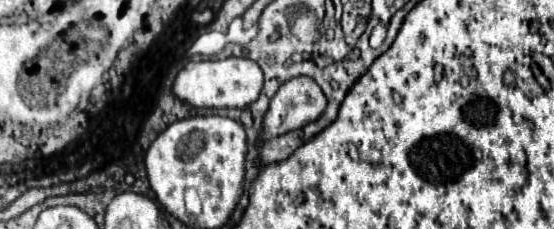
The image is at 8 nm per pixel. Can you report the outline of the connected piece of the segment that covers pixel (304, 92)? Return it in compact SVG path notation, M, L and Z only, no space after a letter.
M298 76L298 78L292 78L288 82L284 82L280 86L280 90L274 94L274 98L270 98L270 108L264 116L264 123L261 132L261 139L263 142L274 138L274 136L280 136L280 134L286 134L286 132L292 132L292 130L300 130L304 128L306 124L318 120L322 116L322 112L326 110L326 96L322 92L322 88L308 76Z

